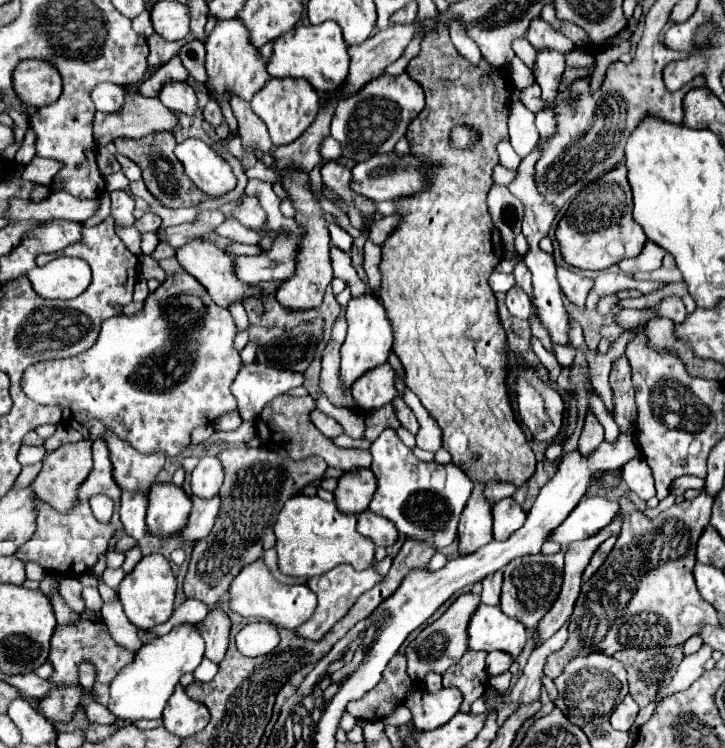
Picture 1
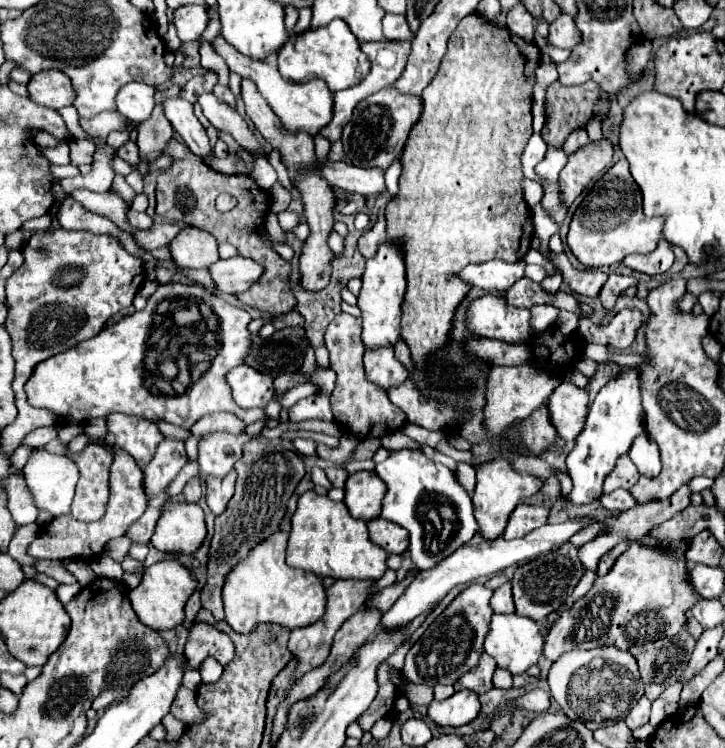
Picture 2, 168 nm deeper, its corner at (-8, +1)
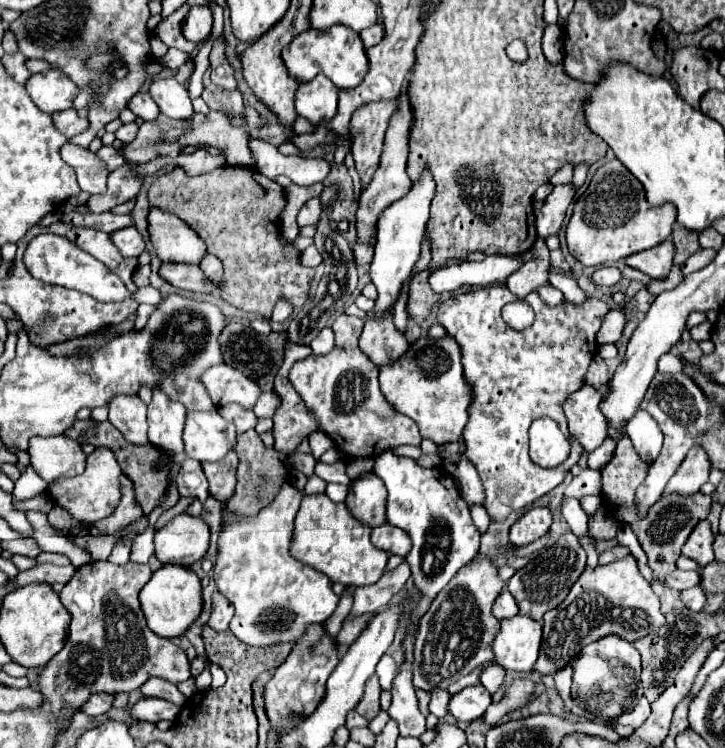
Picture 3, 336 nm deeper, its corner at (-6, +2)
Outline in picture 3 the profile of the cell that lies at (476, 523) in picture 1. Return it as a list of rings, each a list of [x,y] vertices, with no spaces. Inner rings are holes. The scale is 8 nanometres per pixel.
[[[502,283],[502,285],[488,285],[486,289],[476,289],[476,291],[472,291],[472,293],[456,295],[456,297],[452,297],[452,299],[444,301],[444,303],[440,305],[440,309],[438,309],[438,321],[446,327],[448,335],[450,335],[450,337],[454,337],[454,339],[458,341],[458,345],[462,347],[462,365],[464,365],[464,375],[466,375],[466,379],[472,383],[472,389],[474,389],[474,405],[470,405],[470,425],[466,425],[466,429],[464,429],[464,441],[466,441],[466,451],[464,451],[464,453],[466,453],[466,455],[468,455],[468,459],[474,463],[474,467],[476,467],[476,471],[478,471],[478,475],[480,475],[480,479],[482,479],[484,495],[486,495],[482,505],[484,505],[484,509],[488,511],[488,515],[490,515],[490,519],[492,519],[492,521],[502,521],[502,519],[506,519],[514,509],[528,507],[532,501],[536,501],[538,497],[542,497],[542,495],[546,495],[548,491],[552,491],[554,487],[558,487],[558,485],[564,481],[564,477],[566,477],[566,473],[570,471],[570,467],[580,459],[580,455],[582,455],[582,451],[584,451],[584,449],[578,445],[578,441],[574,441],[572,437],[568,437],[566,419],[564,419],[564,413],[562,413],[562,401],[566,399],[566,395],[568,395],[568,393],[572,393],[572,391],[576,391],[576,389],[580,389],[580,387],[584,385],[586,369],[588,369],[588,365],[590,365],[590,361],[594,359],[596,349],[598,349],[598,343],[596,343],[596,331],[600,329],[600,321],[602,321],[602,317],[610,311],[608,303],[604,303],[604,301],[600,301],[600,299],[596,299],[596,297],[588,297],[588,299],[586,299],[586,303],[582,303],[582,305],[572,305],[572,303],[564,301],[562,305],[558,305],[558,309],[546,309],[546,305],[540,299],[537,291],[529,293],[525,297],[525,300],[532,306],[536,313],[536,318],[534,319],[534,323],[532,323],[528,329],[524,329],[524,331],[510,329],[510,327],[502,321],[502,315],[500,315],[502,307],[504,307],[506,303],[516,301],[516,297],[506,289],[506,285],[504,285],[504,283]],[[538,417],[550,417],[550,419],[554,419],[554,421],[558,423],[560,431],[562,431],[562,433],[566,433],[566,437],[568,437],[568,441],[570,441],[570,455],[568,455],[568,459],[566,459],[562,465],[558,465],[558,467],[544,469],[544,467],[540,467],[540,465],[534,465],[534,461],[530,461],[530,455],[528,455],[528,427],[530,427],[530,423],[532,423],[534,419],[538,419]]]

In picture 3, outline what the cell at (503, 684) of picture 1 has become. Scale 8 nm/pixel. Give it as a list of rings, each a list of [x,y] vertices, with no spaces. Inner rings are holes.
[[[490,665],[490,669],[482,671],[482,685],[490,693],[496,693],[504,685],[504,677],[506,677],[506,671],[500,665]]]

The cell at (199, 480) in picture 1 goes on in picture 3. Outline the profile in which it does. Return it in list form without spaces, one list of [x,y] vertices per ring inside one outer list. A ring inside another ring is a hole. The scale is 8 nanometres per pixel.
[[[218,411],[188,413],[184,427],[186,455],[198,461],[222,461],[236,447],[236,429]]]

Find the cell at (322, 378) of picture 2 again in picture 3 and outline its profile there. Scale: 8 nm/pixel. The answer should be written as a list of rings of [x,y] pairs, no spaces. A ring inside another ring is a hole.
[[[288,341],[284,363],[282,363],[282,367],[280,367],[278,375],[276,375],[276,381],[274,381],[274,391],[276,391],[276,393],[280,395],[280,399],[282,399],[282,405],[278,407],[278,411],[276,411],[276,415],[274,415],[274,447],[276,447],[278,451],[282,451],[282,453],[294,451],[304,437],[308,437],[310,433],[318,431],[318,419],[316,419],[314,413],[310,413],[310,409],[304,405],[302,397],[300,397],[298,393],[294,393],[294,387],[292,387],[292,383],[288,381],[288,371],[290,371],[290,367],[292,367],[296,361],[306,359],[308,355],[312,355],[312,349],[310,349],[308,345],[294,345],[292,341]]]

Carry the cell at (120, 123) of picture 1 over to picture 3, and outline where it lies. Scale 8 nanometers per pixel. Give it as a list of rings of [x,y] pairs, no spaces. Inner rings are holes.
[[[66,109],[66,111],[58,111],[52,115],[56,129],[60,129],[68,139],[84,133],[90,127],[90,121],[86,117],[80,117],[74,109]]]

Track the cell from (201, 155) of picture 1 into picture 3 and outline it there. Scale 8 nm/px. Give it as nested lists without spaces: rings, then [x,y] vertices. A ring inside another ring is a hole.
[[[174,77],[156,79],[150,85],[150,95],[156,101],[156,105],[160,107],[160,113],[166,117],[178,119],[178,121],[188,121],[194,117],[192,101],[184,85],[180,85]]]

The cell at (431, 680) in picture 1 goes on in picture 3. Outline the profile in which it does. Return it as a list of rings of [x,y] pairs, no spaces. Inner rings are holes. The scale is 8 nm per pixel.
[[[436,689],[432,691],[432,699],[430,699],[430,713],[434,713],[436,717],[444,717],[446,715],[446,705],[448,705],[450,693],[444,689]]]

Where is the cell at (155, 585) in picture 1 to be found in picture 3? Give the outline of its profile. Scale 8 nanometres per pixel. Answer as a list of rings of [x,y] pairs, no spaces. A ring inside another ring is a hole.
[[[162,565],[158,571],[152,573],[152,579],[140,591],[140,605],[142,613],[148,621],[148,627],[160,637],[180,637],[192,625],[192,621],[200,615],[202,597],[200,597],[200,579],[198,575],[182,565]]]

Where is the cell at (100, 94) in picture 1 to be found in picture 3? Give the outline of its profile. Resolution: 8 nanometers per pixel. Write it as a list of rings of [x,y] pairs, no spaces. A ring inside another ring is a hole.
[[[136,93],[130,101],[128,101],[128,109],[136,115],[136,117],[142,117],[144,121],[152,121],[154,117],[160,115],[158,111],[158,105],[154,103],[154,99],[150,97],[150,93]]]

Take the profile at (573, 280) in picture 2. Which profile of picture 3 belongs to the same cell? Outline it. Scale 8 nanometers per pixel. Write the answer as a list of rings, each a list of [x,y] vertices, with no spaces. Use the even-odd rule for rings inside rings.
[[[600,267],[592,273],[592,281],[598,285],[598,287],[610,287],[614,283],[620,281],[620,271],[616,267]]]

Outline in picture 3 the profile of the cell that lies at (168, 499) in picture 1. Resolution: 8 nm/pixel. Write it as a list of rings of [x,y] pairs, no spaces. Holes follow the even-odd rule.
[[[188,513],[176,515],[154,535],[156,557],[160,563],[190,567],[208,551],[210,529],[200,517]]]

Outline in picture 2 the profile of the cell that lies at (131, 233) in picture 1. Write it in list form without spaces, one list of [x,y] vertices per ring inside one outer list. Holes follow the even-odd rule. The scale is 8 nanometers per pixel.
[[[116,174],[116,176],[114,176],[112,186],[114,186],[114,192],[116,192],[116,194],[126,202],[126,204],[130,204],[130,198],[132,198],[136,192],[126,184],[126,180],[124,180],[122,174]]]

